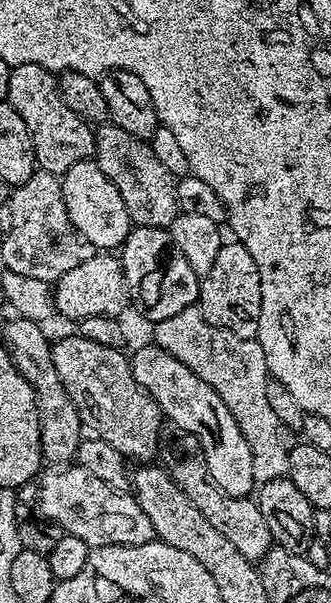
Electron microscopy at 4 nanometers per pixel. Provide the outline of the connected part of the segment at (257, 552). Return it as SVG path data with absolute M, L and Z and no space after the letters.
M183 435L181 441L183 441L183 452L175 463L175 471L173 470L175 484L179 486L181 493L185 493L185 497L189 497L189 501L193 501L193 505L197 505L201 517L205 517L205 521L209 521L209 525L213 525L217 533L225 533L225 538L236 547L241 557L258 564L269 554L273 546L269 524L265 522L258 502L251 497L229 497L229 493L222 491L213 481L209 473L209 465L205 461L205 453L197 437Z

